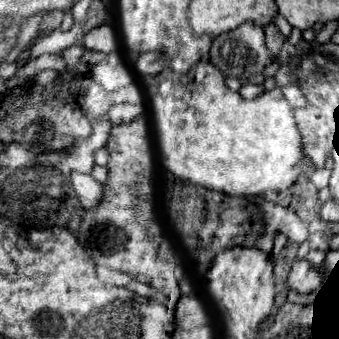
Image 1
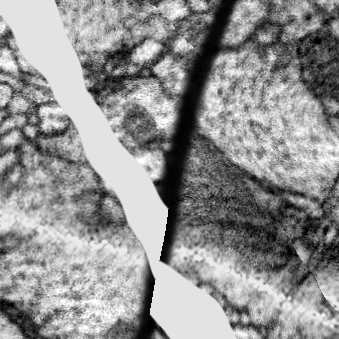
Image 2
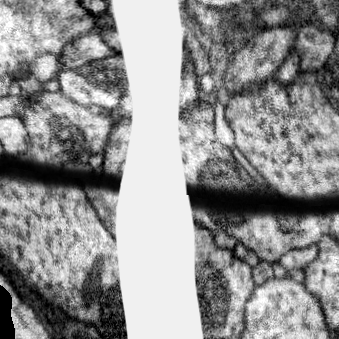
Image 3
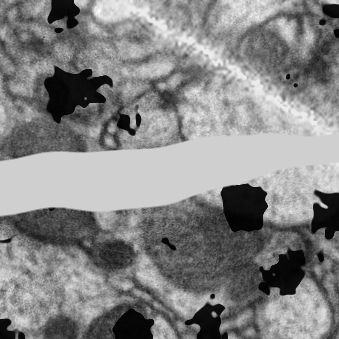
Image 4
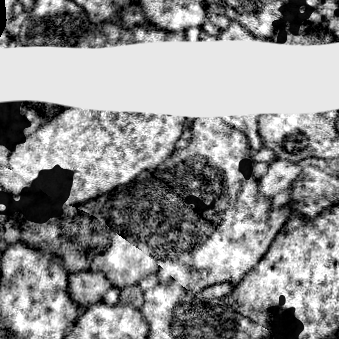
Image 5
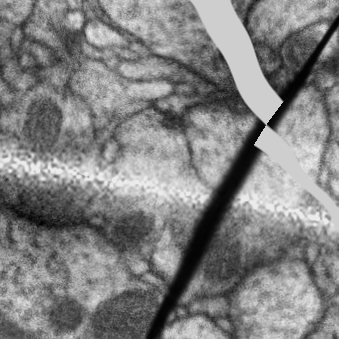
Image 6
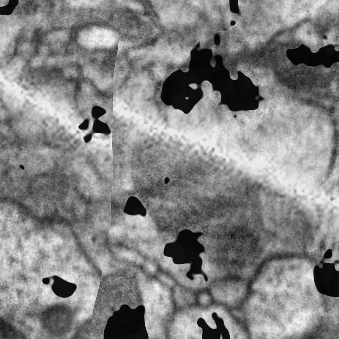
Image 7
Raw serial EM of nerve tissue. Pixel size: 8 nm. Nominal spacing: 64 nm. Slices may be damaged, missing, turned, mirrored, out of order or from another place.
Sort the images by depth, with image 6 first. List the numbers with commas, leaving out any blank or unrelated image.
6, 4, 1, 7, 5, 2, 3

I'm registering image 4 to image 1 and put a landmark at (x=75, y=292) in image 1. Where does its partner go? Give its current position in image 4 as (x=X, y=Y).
(x=86, y=299)

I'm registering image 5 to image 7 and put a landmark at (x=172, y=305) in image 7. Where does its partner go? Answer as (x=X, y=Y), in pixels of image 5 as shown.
(x=142, y=309)

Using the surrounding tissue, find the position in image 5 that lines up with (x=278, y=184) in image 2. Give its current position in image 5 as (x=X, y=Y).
(x=80, y=196)

